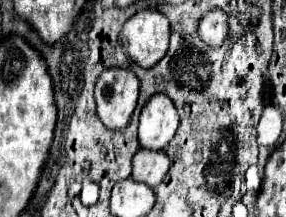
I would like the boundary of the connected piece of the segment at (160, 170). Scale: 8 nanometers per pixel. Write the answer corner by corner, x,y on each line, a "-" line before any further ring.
140,149
134,159
132,159
132,181
140,181
146,183
150,189
156,189
162,179
166,177
170,167
168,155
164,151
148,151
148,149

